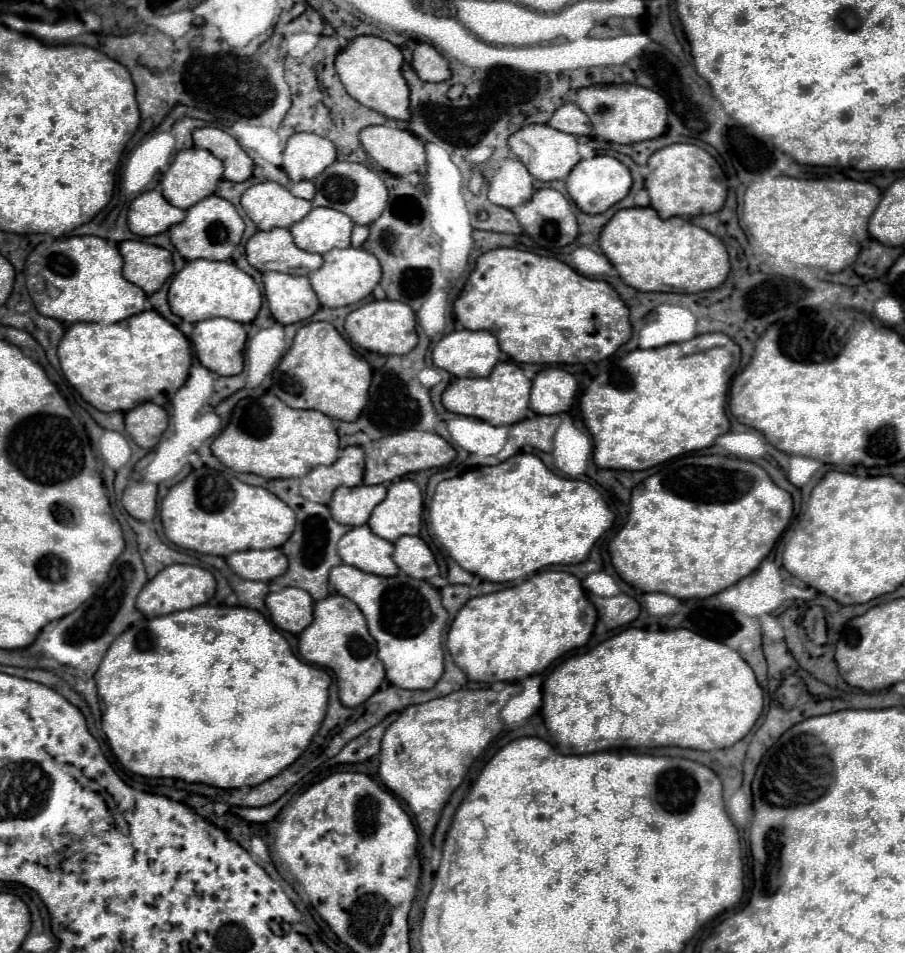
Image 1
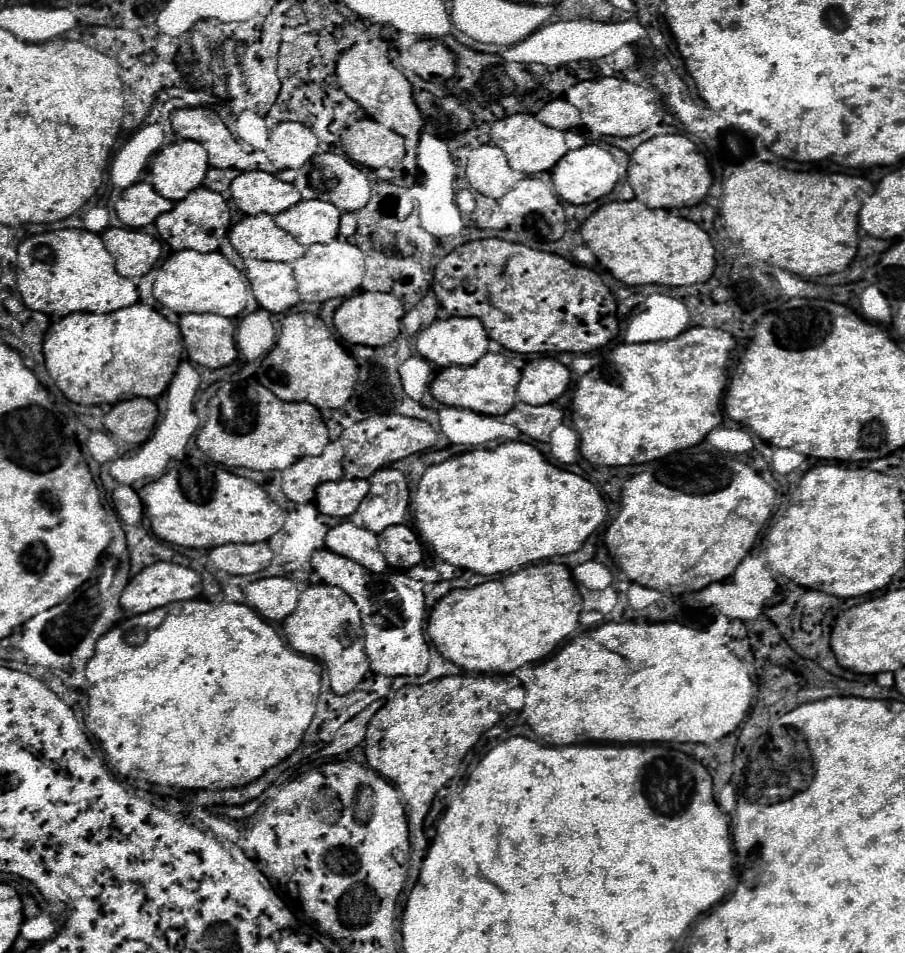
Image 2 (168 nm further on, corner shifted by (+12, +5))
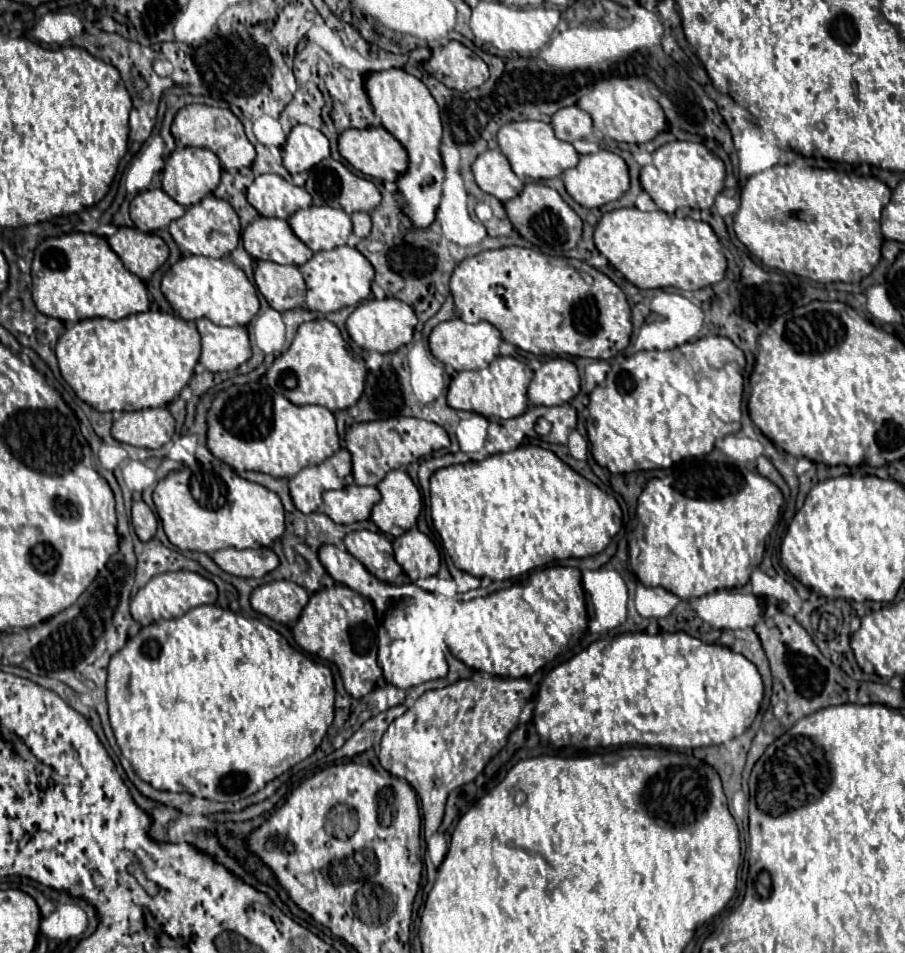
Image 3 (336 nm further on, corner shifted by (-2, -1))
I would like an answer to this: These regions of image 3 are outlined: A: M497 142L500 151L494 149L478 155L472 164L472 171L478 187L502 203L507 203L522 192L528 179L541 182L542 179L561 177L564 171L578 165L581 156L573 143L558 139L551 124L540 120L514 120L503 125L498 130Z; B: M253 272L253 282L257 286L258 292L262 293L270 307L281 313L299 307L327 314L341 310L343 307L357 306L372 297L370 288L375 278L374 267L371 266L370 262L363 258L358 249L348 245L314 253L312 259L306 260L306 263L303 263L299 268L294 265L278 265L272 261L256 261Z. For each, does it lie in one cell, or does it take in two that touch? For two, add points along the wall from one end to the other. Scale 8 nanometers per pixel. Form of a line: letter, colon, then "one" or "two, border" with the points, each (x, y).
A: two, border (500, 150), (511, 168), (527, 180)
B: two, border (299, 267), (305, 282), (305, 307)

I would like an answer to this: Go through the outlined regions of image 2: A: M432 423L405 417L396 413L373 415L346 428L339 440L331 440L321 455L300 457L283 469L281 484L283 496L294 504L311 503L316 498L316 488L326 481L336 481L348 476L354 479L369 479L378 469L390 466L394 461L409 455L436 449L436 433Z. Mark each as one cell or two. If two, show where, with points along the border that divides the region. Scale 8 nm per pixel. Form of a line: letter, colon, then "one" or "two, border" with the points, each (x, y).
A: two, border (339, 439), (344, 451), (342, 465), (345, 475)

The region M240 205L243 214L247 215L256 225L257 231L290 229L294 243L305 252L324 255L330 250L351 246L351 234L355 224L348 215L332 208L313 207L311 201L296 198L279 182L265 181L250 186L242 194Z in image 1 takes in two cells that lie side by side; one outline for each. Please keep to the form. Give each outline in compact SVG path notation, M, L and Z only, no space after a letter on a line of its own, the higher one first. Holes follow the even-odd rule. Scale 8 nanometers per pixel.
M271 181L250 186L242 194L240 205L257 231L264 232L290 229L313 208L311 201L296 198L288 188Z
M313 207L303 220L291 226L290 234L292 234L294 243L300 250L324 255L330 250L349 248L354 226L352 219L338 210Z

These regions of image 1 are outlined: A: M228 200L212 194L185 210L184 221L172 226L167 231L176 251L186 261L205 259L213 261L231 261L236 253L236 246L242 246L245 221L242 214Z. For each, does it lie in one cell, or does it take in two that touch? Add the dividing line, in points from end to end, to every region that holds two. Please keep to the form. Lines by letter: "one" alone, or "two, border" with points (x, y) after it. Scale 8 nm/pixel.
A: one

